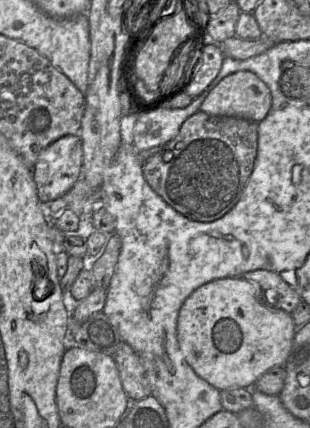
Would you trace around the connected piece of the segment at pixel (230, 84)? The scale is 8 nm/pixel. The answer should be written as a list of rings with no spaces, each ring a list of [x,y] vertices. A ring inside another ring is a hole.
[[[241,70],[224,77],[203,101],[200,111],[216,116],[261,122],[271,109],[271,92],[253,72]]]

